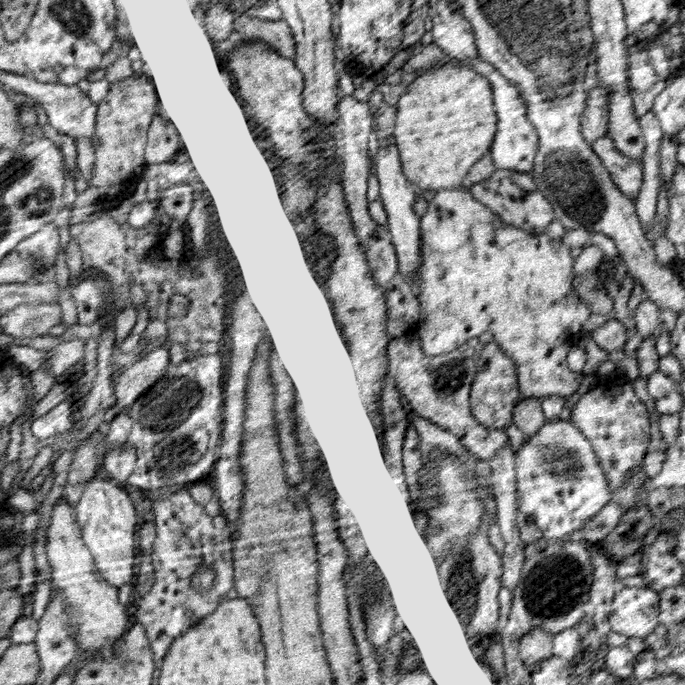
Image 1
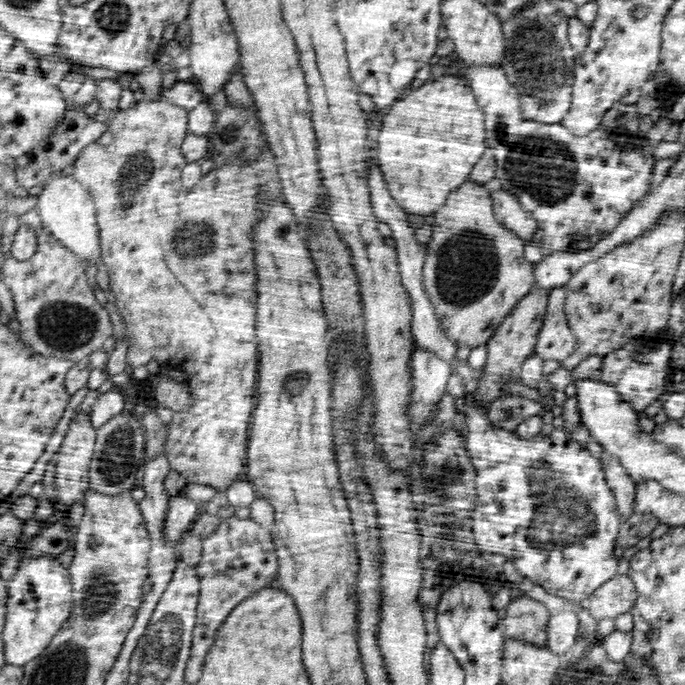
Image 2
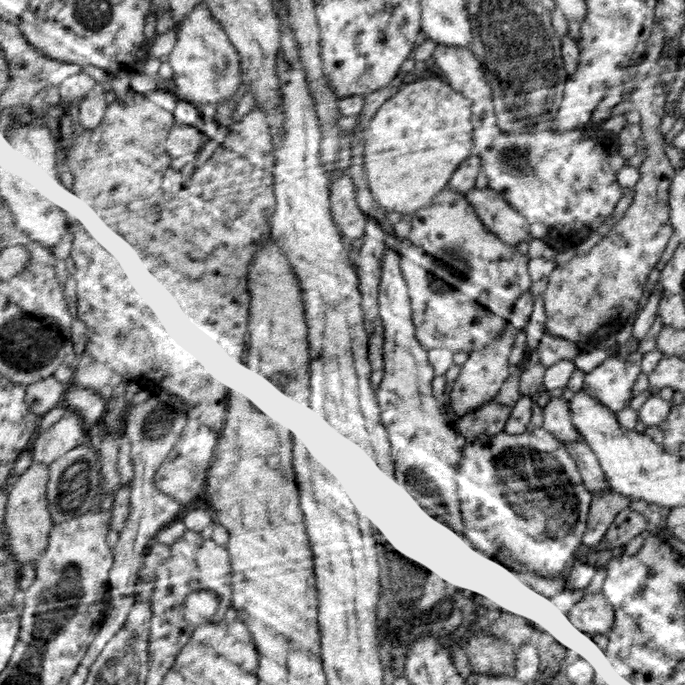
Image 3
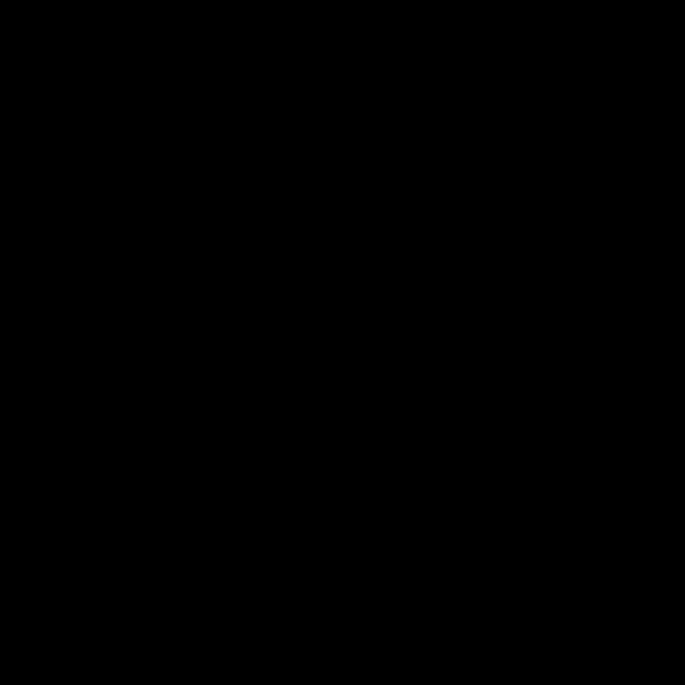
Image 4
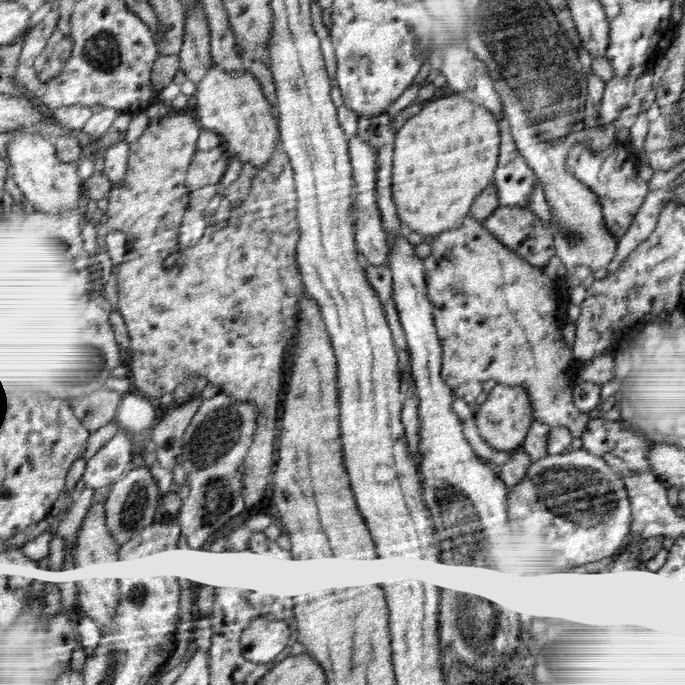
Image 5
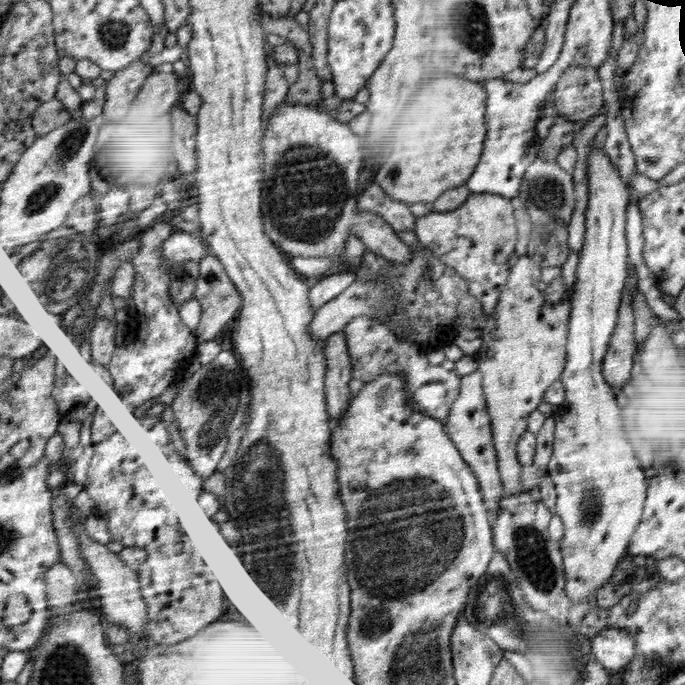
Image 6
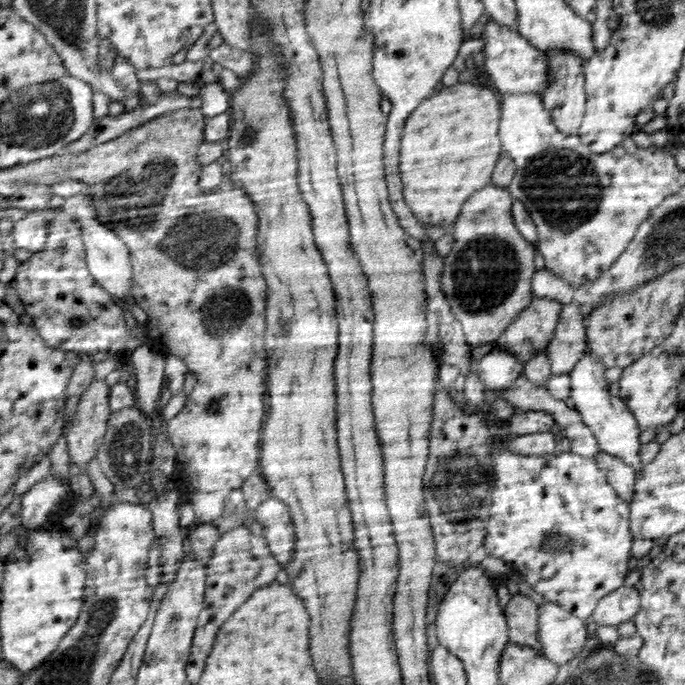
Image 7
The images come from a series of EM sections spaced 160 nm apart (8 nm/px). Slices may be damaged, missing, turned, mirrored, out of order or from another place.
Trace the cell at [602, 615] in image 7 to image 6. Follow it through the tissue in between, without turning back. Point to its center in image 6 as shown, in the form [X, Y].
[614, 648]

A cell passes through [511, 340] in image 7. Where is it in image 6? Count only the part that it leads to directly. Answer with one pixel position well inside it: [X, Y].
[469, 426]

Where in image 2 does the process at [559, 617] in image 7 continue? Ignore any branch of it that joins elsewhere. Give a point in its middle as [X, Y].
[562, 628]

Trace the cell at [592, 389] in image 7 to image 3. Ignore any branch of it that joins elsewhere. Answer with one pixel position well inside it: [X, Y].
[635, 465]

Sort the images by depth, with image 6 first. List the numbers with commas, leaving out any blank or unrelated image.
6, 1, 5, 3, 2, 7

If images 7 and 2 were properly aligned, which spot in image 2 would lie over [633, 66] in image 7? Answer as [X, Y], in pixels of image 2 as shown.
[609, 51]

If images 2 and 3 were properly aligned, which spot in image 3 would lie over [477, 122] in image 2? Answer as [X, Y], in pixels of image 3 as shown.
[459, 122]

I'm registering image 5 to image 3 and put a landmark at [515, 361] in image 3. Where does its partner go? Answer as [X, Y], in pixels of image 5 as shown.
[545, 382]

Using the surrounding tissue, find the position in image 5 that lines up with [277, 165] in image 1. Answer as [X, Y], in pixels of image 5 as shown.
[270, 213]

